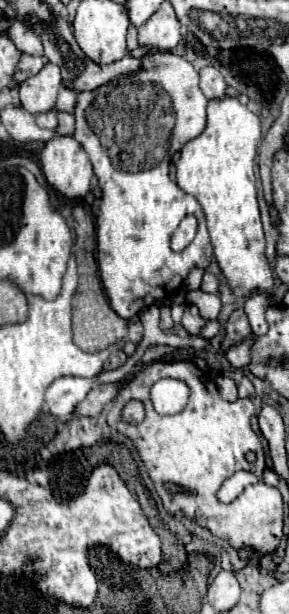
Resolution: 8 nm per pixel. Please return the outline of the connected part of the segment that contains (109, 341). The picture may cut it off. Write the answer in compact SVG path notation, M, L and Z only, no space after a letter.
M84 206L74 208L74 232L76 232L76 262L78 262L78 274L80 274L80 284L74 294L74 306L72 306L72 330L74 330L74 344L84 350L84 352L100 352L120 340L126 338L128 334L128 322L120 318L108 304L100 276L98 276L98 266L94 260L94 250L96 250L96 230L94 230L94 220L90 212Z

